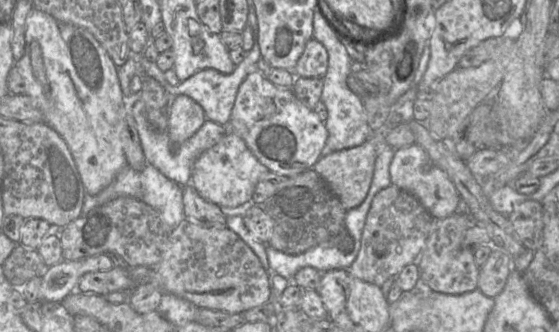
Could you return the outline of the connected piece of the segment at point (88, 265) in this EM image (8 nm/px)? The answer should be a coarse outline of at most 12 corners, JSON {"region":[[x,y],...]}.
{"region":[[106,254],[62,260],[41,278],[40,300],[61,302],[89,272],[114,267]]}

